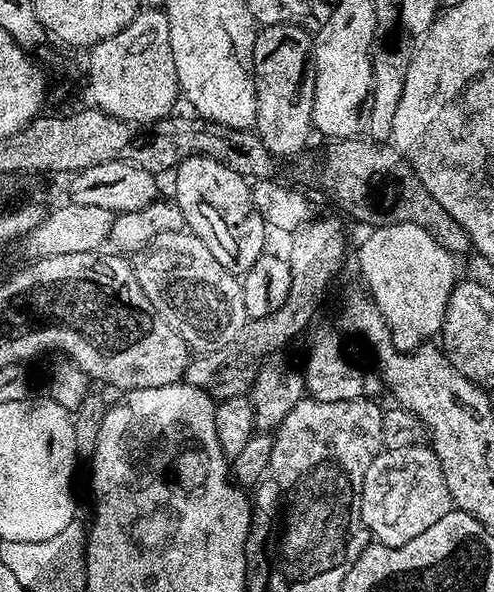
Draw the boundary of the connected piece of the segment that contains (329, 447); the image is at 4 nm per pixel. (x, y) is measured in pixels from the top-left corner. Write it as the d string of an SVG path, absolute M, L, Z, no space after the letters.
M304 397L284 417L274 432L273 438L277 444L277 459L285 459L285 475L291 469L301 471L305 465L311 465L323 457L329 457L337 451L337 447L361 447L361 453L367 453L367 447L371 445L371 456L376 459L379 452L385 447L385 411L377 404L370 403L370 398L350 399L349 401L317 401L310 397Z

